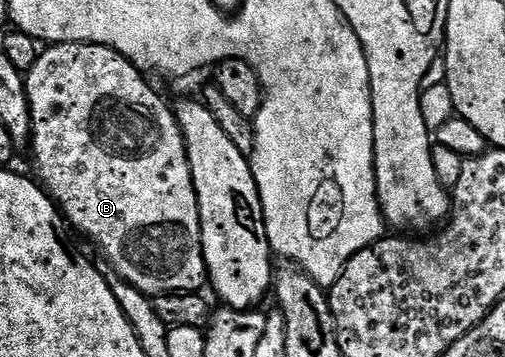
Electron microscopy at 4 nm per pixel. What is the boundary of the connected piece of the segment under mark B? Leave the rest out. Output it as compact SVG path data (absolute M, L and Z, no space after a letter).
M56 43L47 46L32 65L32 69L25 72L26 92L32 113L32 152L34 151L34 167L38 170L36 179L44 188L47 195L58 204L67 224L79 236L87 235L94 243L102 246L107 255L109 266L113 267L123 279L127 279L133 287L140 289L151 297L170 295L179 291L201 292L208 283L206 262L202 252L202 230L200 229L200 209L196 189L192 181L192 169L188 161L188 153L184 145L182 130L178 119L174 116L171 104L166 104L152 88L146 84L147 76L138 68L133 67L124 56L116 53L112 48L95 43Z

